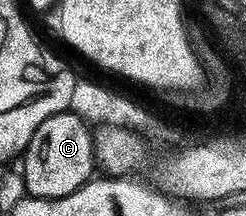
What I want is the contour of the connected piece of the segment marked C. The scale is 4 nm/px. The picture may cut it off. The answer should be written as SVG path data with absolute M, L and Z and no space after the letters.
M67 110L48 118L32 138L21 161L26 188L36 200L63 200L80 191L96 176L95 133L91 125Z

